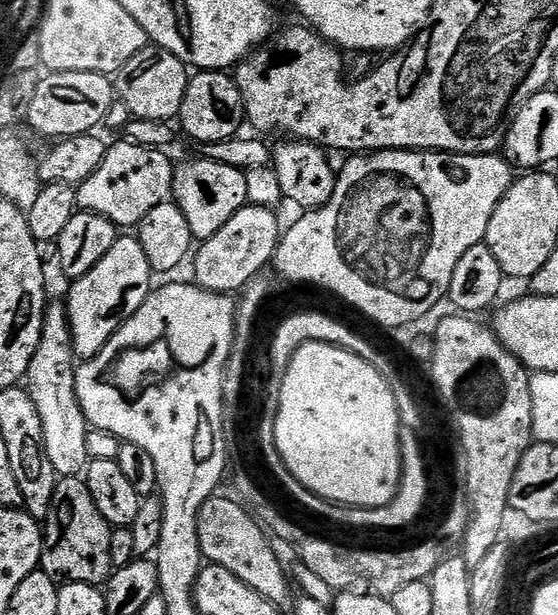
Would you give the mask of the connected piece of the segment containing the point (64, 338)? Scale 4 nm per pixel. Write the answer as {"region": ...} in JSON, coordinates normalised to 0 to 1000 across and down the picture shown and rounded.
{"region":[[[90,493],[81,504],[77,543],[63,569],[63,582],[56,582],[48,629],[63,654],[63,667],[70,667],[70,680],[77,680],[77,719],[84,725],[84,745],[91,745],[91,758],[99,758],[104,776],[145,774],[161,750],[156,738],[161,693],[152,685],[142,647],[134,641],[136,607],[124,509],[115,493]]]}

